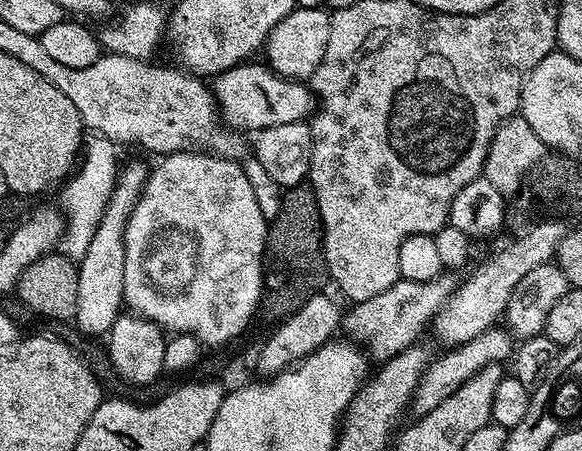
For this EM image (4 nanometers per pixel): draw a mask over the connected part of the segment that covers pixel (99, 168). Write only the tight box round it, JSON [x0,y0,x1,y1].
[58,134,120,262]

